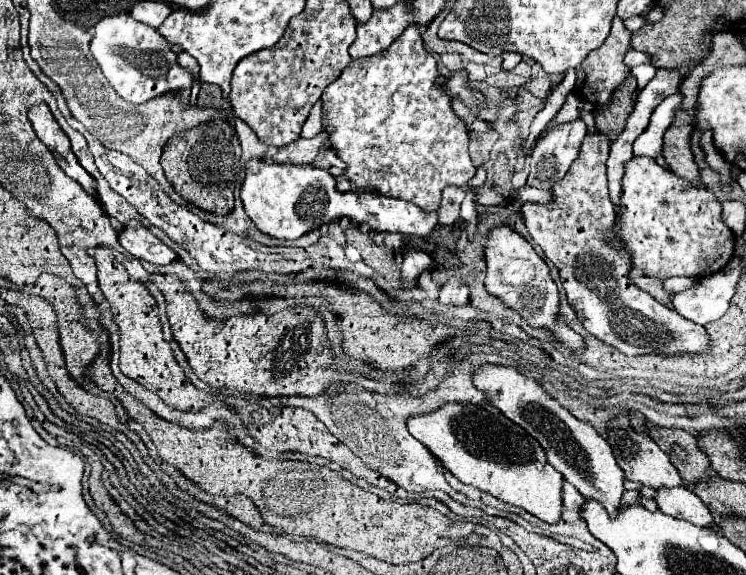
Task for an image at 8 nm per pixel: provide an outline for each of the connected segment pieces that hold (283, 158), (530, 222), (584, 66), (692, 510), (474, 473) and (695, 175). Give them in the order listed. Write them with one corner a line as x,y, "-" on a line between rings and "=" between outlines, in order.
322,131
320,135
312,137
312,139
298,139
286,147
280,147
278,153
272,157
272,161
276,163
300,163
300,165
306,165
306,163
312,163
316,159
316,155
324,149
328,141
328,133
=
598,131
594,135
586,135
578,159
572,163
564,179
554,183
552,201
548,205
536,205
536,203
522,205
522,217
526,221
526,227
532,239
542,247
546,257
558,267
570,307
576,311
586,331
594,333
600,341
618,347
618,351
622,351
624,355
646,355
646,353
674,355
684,351
706,353
710,343
706,329
682,319
674,309
664,307
652,295
638,289
628,277
630,267
626,255
606,245
602,239
602,235
606,235
606,231
610,231
610,227
614,225
614,215
616,215
616,209
608,197
608,179
606,179
608,151
610,151
608,135
600,135
=
614,17
612,19
612,29
610,29
610,35
606,37
606,41
602,43
602,47
594,49
578,67
576,67
576,87
574,87
574,93
580,95
582,99
590,101
592,105
606,105
610,99
612,99
612,93
614,89
630,75
630,69
622,63
624,59
624,53
630,49
630,31
624,29
624,23
622,19
=
660,487
656,489
654,497
658,509
670,517
690,521
694,525
704,527
716,527
716,521
712,519
710,509
702,503
702,499
688,487
=
446,403
432,413
408,417
406,425
408,431
462,483
522,507
546,523
556,523
560,519
564,477
546,461
546,453
538,441
516,423
502,417
496,407
488,403
=
670,125
668,131
664,133
664,143
662,143
662,155
668,163
668,167
682,179
690,179
692,183
700,183
700,173
698,167
692,159
690,151
690,135
692,135
692,125

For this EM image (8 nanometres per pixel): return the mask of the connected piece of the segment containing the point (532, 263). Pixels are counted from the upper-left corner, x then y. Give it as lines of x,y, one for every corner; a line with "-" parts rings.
500,225
494,227
486,235
484,243
484,255
488,263
488,273
486,273
486,289
490,295
498,297
502,303
508,307
516,309
532,327
546,327
554,333
554,337
562,343
566,343
572,351
582,349
582,339
578,339
578,333
570,331
562,319
558,319
558,287
550,277
550,269
542,257
534,251
534,247
512,227

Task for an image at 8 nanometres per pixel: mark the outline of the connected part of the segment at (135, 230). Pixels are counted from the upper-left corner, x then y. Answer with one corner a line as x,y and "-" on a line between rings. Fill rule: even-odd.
130,219
124,225
122,233
118,235
118,241
130,255
134,255
136,259
150,261
154,265
168,265
178,257
148,227
144,227
140,221
134,221
134,219

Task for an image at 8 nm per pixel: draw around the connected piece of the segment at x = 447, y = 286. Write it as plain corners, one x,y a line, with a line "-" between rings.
452,277
440,289
440,303
442,305
448,305
448,303
450,305
466,305
468,303
468,295
470,295
468,285
462,279

